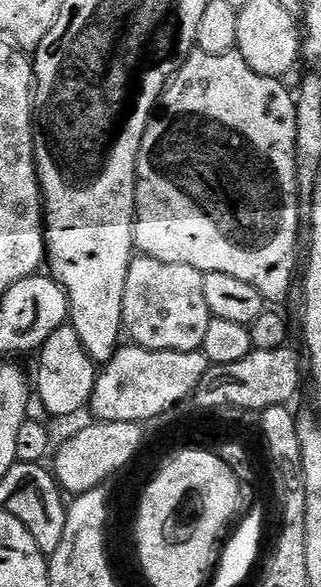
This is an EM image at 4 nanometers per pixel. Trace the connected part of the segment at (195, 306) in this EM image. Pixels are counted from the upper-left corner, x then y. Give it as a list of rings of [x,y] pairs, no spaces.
[[[142,255],[132,256],[123,296],[123,327],[134,344],[153,351],[200,351],[212,315],[205,303],[201,271],[181,263],[161,263]]]

